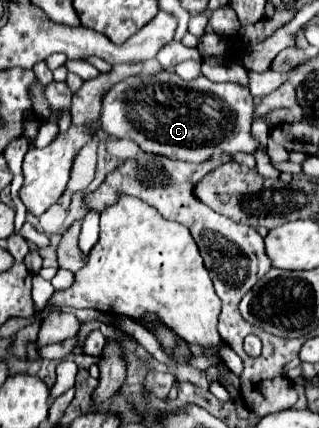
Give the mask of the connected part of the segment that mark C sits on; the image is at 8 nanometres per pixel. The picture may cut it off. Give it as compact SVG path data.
M159 71L155 75L133 75L125 77L117 85L113 85L101 99L101 119L99 125L105 133L117 139L133 139L147 153L163 155L169 159L203 163L213 155L245 151L253 153L257 149L257 141L251 137L251 113L253 113L253 97L249 89L243 89L237 83L213 83L207 77L199 75L197 79L185 81L171 71Z

